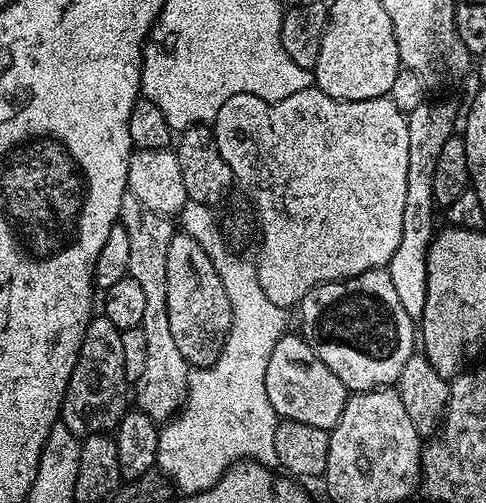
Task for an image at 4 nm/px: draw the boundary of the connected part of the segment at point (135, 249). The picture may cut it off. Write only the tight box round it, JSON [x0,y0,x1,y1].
[119,194,190,422]

